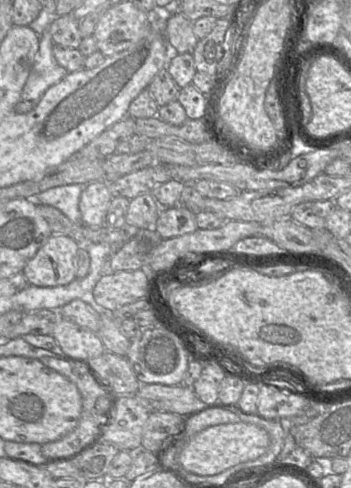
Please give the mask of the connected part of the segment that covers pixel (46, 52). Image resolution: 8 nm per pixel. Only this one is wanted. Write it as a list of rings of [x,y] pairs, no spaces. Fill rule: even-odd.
[[[48,31],[40,35],[39,50],[22,89],[22,100],[38,102],[48,88],[68,74],[68,71],[54,57],[53,45],[52,37]]]

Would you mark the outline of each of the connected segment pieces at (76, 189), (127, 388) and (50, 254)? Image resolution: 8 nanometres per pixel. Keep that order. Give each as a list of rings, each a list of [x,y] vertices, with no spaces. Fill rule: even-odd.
[[[70,184],[50,188],[37,194],[33,200],[37,204],[49,205],[60,210],[75,224],[82,224],[79,199],[83,186]]]
[[[105,351],[102,355],[86,359],[98,378],[105,382],[118,395],[135,395],[140,382],[125,356]]]
[[[52,234],[22,270],[28,284],[56,287],[72,282],[76,278],[78,249],[73,238]]]

